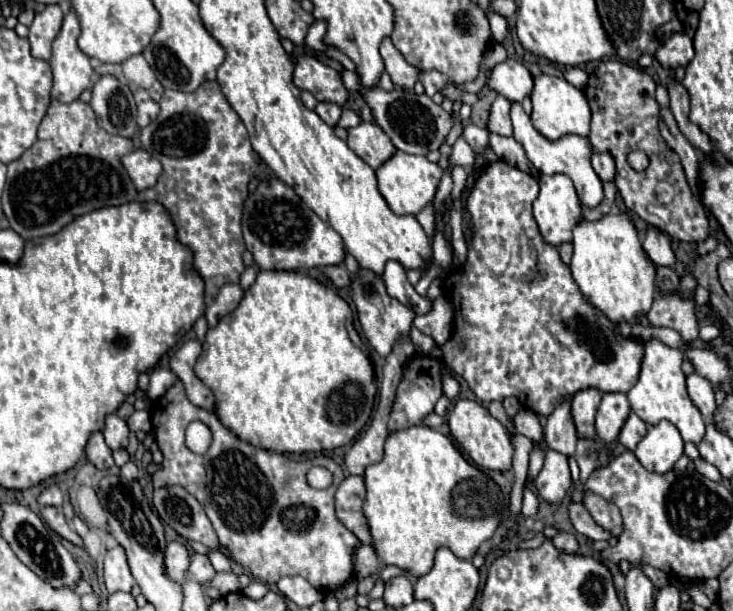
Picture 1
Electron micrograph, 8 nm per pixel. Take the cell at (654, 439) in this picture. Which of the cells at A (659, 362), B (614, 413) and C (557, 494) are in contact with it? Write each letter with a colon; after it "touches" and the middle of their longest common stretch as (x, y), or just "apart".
A: touches (673, 425)
B: apart
C: apart

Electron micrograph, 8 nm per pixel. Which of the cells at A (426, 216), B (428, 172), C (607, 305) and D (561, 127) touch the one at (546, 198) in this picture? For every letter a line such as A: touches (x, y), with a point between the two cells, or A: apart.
A: apart
B: apart
C: touches (573, 228)
D: apart

